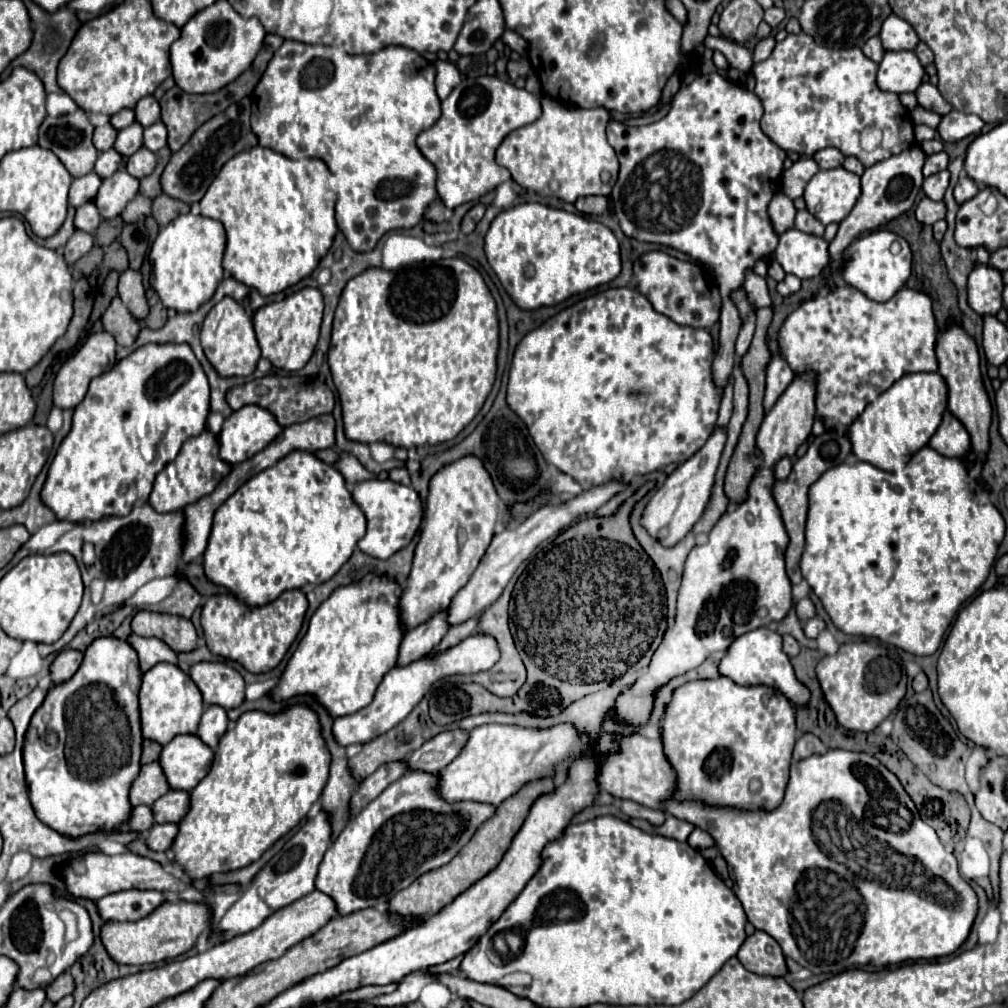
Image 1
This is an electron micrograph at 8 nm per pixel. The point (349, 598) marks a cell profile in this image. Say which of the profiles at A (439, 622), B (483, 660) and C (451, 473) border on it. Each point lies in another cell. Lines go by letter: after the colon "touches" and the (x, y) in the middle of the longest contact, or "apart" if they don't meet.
A: touches (398, 648)
B: touches (372, 698)
C: touches (400, 608)

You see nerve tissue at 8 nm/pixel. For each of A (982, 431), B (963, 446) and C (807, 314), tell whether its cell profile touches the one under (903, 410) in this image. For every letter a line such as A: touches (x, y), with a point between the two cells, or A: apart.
A: touches (946, 387)
B: touches (937, 427)
C: touches (888, 389)

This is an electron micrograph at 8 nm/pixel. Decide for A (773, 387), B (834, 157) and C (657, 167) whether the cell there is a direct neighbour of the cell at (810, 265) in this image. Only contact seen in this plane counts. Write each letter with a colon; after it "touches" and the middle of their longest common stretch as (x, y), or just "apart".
A: apart
B: apart
C: touches (776, 246)

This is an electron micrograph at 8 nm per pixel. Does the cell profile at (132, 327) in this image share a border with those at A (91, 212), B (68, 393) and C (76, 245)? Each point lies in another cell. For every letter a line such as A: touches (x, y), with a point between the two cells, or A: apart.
A: apart
B: touches (111, 335)
C: apart

